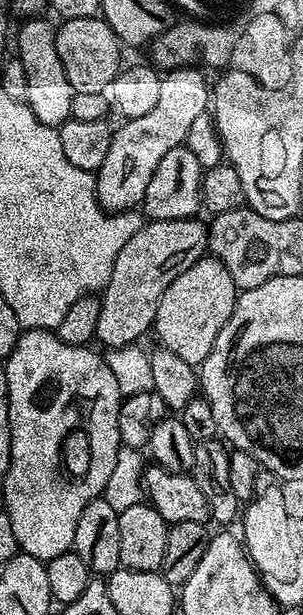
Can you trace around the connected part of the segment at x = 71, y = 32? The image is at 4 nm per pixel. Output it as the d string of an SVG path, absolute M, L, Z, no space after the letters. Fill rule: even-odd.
M101 16L68 18L61 25L56 29L56 56L60 56L60 64L64 64L64 76L68 76L68 84L72 84L76 94L105 94L108 84L112 84L112 80L124 66L124 47L116 32L112 32L112 28Z

